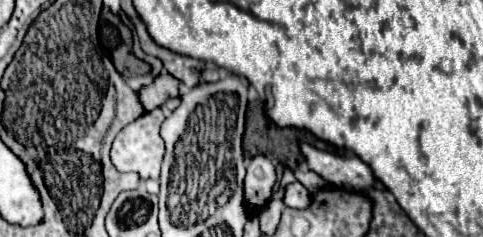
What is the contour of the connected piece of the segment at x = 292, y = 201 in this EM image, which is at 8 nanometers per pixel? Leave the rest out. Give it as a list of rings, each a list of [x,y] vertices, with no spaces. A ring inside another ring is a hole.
[[[293,182],[287,186],[285,190],[285,198],[283,198],[287,208],[295,208],[295,210],[303,210],[311,204],[311,194],[305,186],[301,186],[299,182]]]

